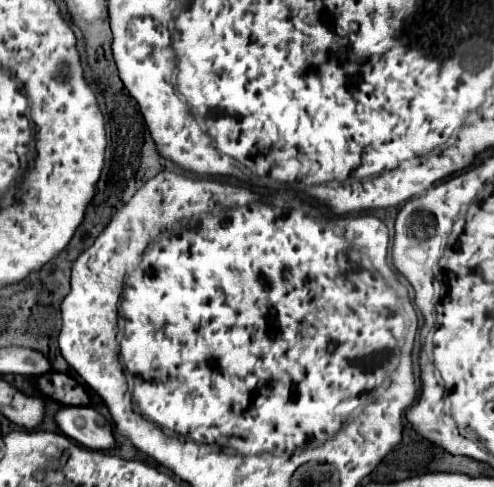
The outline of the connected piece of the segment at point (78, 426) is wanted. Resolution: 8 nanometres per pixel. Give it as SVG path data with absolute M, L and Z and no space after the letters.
M63 407L55 421L69 439L87 449L109 451L117 447L113 427L93 407Z

